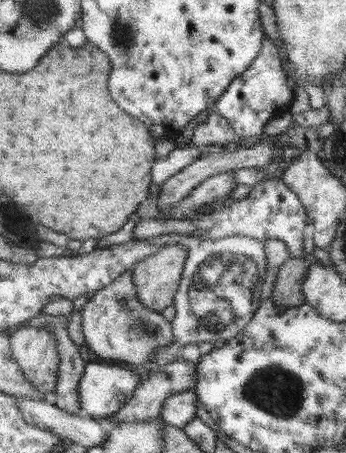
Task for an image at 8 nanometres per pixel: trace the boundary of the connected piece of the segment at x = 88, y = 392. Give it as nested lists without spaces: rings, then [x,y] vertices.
[[[88,362],[79,385],[82,409],[87,411],[94,420],[106,423],[113,414],[118,413],[125,406],[129,399],[132,399],[136,388],[144,381],[148,372],[136,369],[131,371],[126,368],[126,365],[116,363]]]

